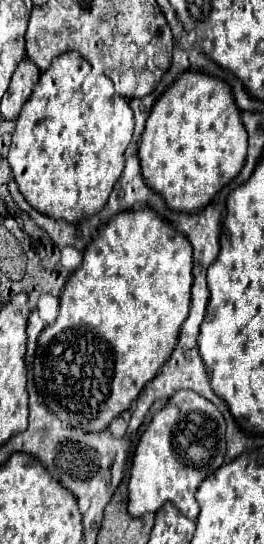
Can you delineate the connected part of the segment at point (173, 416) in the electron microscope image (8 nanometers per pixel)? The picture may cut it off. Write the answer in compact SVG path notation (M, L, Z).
M192 390L176 392L168 404L154 414L134 450L128 482L128 512L132 516L144 516L146 512L156 514L166 502L170 502L186 518L196 520L200 508L194 494L206 476L224 464L224 428L224 416L210 400Z

